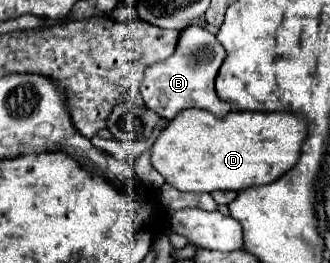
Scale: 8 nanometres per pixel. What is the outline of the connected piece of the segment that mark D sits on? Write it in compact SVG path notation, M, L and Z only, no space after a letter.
M189 108L177 114L159 132L151 146L151 164L165 178L167 184L181 192L215 192L215 190L243 190L249 186L263 186L285 170L291 170L299 158L299 146L305 140L305 124L289 112L229 112L225 118L215 118L207 110Z

